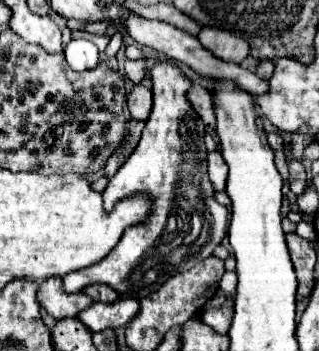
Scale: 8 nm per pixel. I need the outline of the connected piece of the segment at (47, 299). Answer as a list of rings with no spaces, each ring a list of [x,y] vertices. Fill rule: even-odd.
[[[47,278],[47,280],[43,280],[39,284],[37,300],[47,310],[47,314],[51,314],[55,320],[73,318],[81,310],[85,310],[85,308],[89,308],[93,304],[89,300],[89,296],[85,296],[83,292],[79,292],[79,294],[63,292],[61,278]]]

